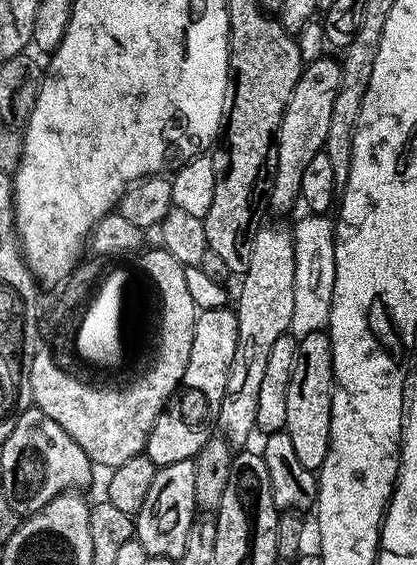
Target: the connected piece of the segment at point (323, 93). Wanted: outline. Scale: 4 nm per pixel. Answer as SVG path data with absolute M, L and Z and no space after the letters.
M323 56L312 64L311 61L304 63L303 73L297 78L297 86L293 86L293 94L289 94L281 126L275 135L273 171L269 176L269 204L271 196L273 207L287 208L299 200L301 174L305 174L309 161L323 151L325 134L329 134L329 121L333 115L333 101L340 86L341 63L338 59Z

